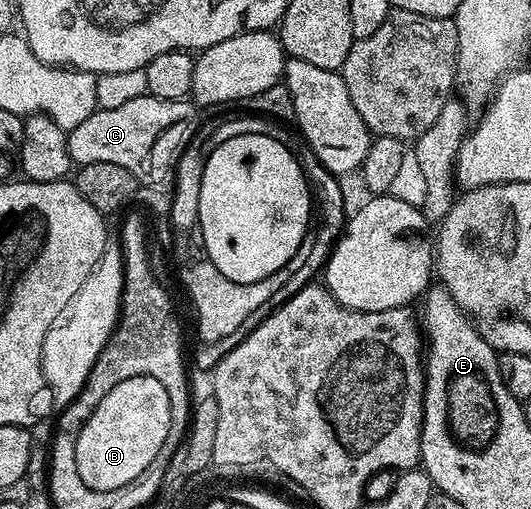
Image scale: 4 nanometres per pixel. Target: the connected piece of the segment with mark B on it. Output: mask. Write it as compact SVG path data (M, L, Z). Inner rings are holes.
M138 375L116 384L100 402L76 440L77 471L94 489L114 489L136 479L163 447L169 430L169 400L164 385L152 376Z

